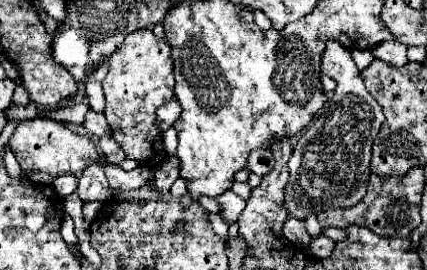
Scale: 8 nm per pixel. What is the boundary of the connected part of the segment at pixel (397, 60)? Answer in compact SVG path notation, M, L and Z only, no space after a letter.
M384 41L372 49L372 55L376 59L382 59L390 63L392 67L404 67L408 63L406 59L406 47L400 45L398 41Z

